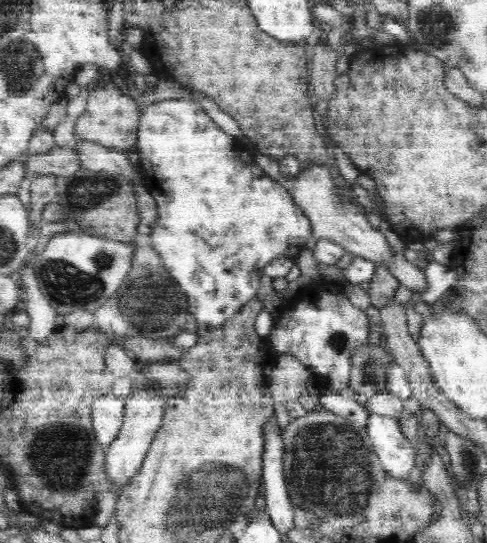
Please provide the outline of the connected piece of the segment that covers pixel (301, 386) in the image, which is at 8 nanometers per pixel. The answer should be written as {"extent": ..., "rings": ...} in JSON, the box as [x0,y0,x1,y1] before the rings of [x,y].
{"extent":[268,351,310,434],"rings":[[[289,351],[276,354],[275,359],[278,363],[272,362],[268,367],[269,391],[273,401],[273,413],[278,416],[283,434],[292,420],[287,403],[299,399],[306,388],[310,371]]]}

